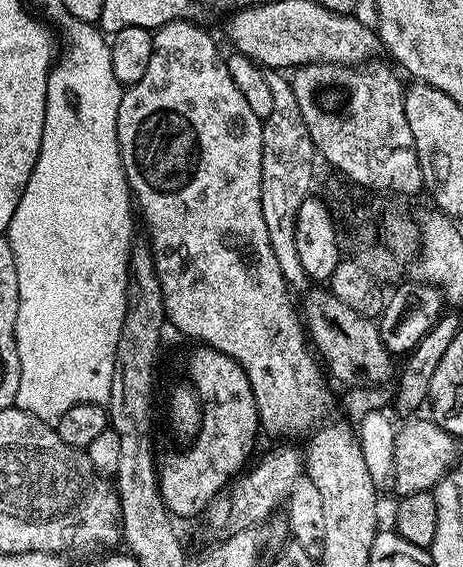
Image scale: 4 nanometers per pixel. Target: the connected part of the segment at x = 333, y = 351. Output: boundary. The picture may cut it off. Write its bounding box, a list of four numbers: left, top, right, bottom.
[303,288,395,389]

